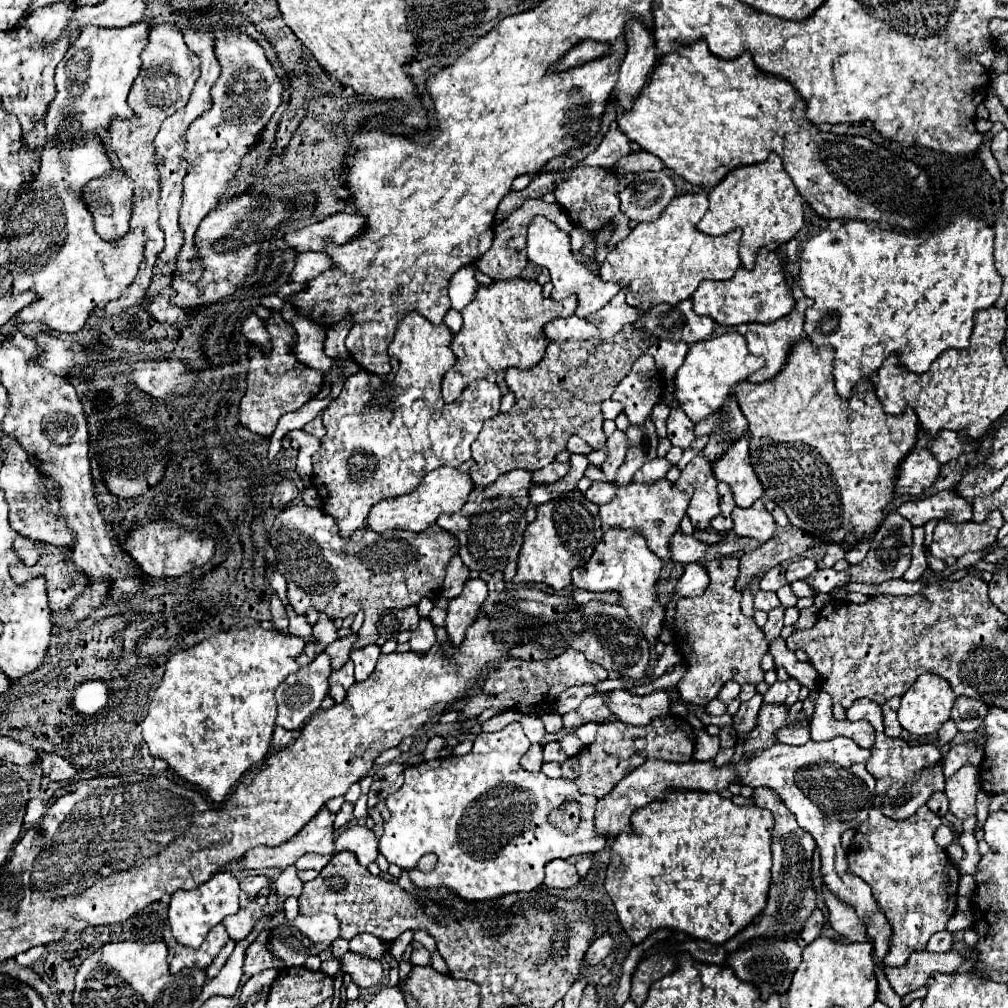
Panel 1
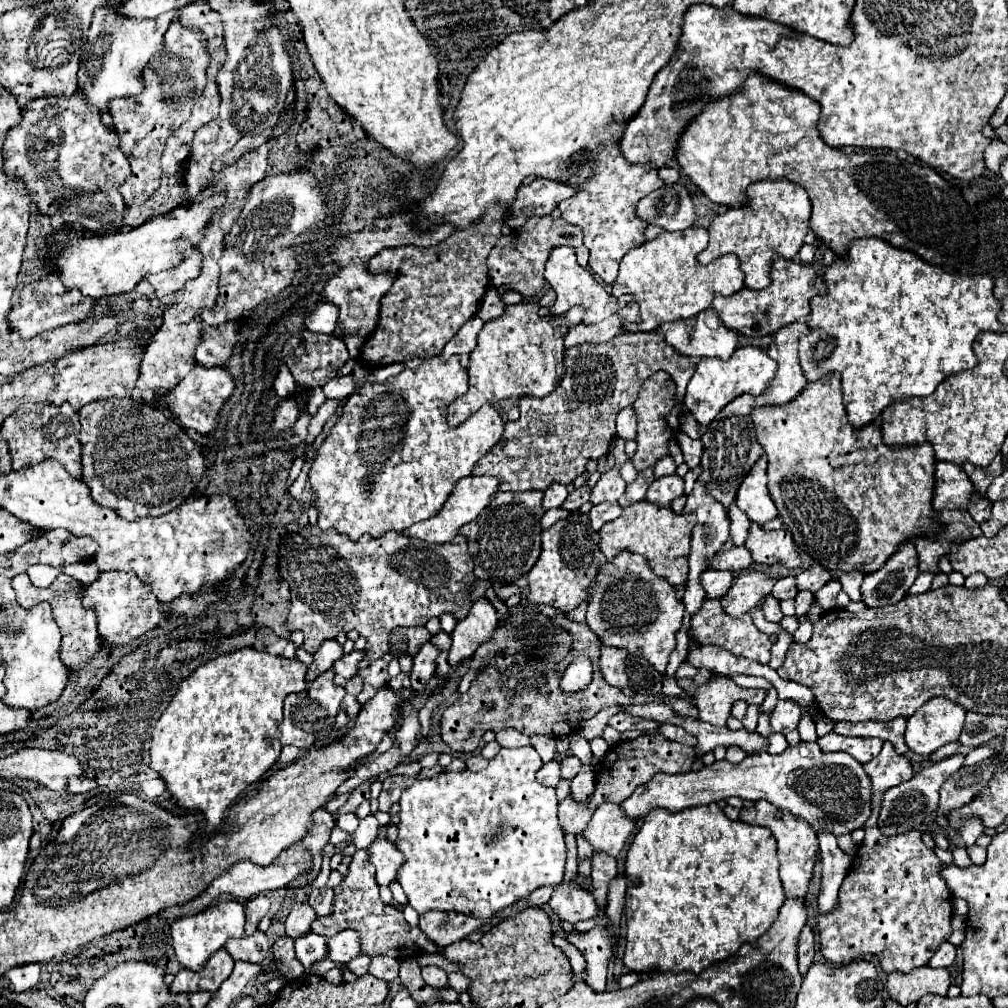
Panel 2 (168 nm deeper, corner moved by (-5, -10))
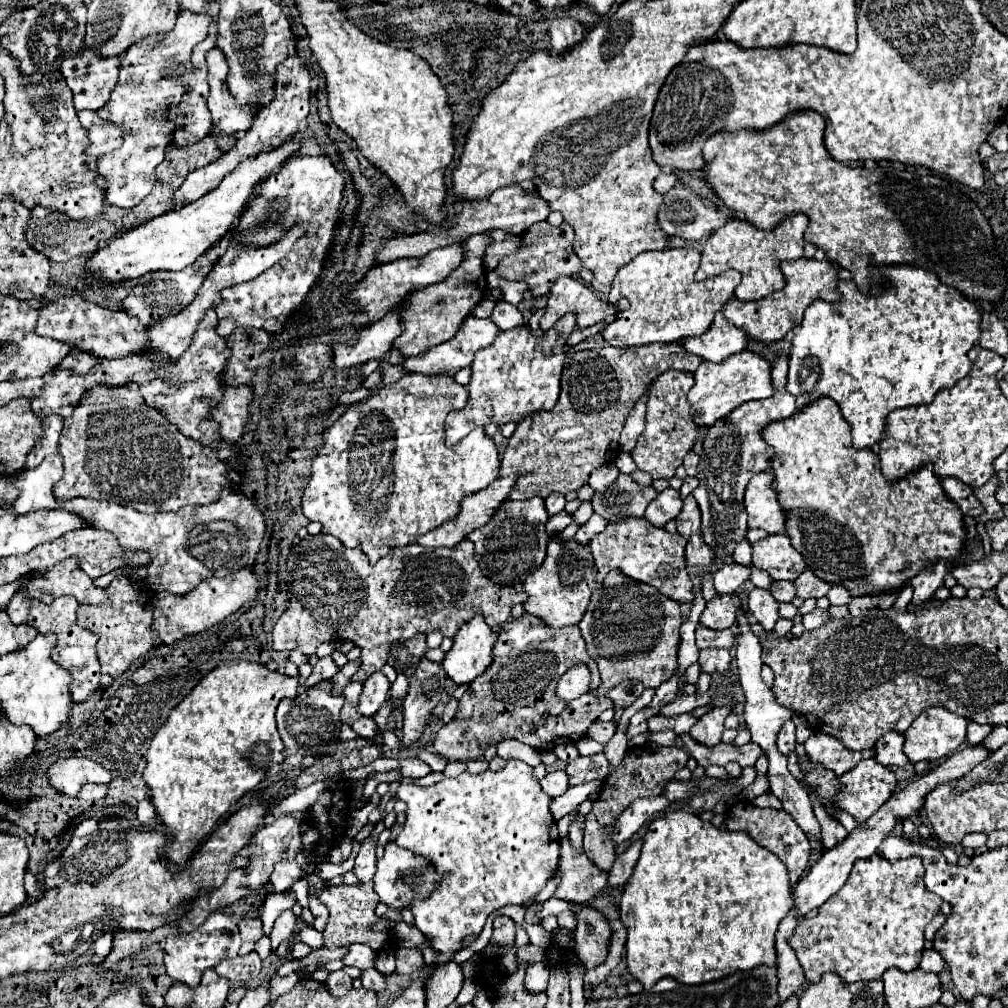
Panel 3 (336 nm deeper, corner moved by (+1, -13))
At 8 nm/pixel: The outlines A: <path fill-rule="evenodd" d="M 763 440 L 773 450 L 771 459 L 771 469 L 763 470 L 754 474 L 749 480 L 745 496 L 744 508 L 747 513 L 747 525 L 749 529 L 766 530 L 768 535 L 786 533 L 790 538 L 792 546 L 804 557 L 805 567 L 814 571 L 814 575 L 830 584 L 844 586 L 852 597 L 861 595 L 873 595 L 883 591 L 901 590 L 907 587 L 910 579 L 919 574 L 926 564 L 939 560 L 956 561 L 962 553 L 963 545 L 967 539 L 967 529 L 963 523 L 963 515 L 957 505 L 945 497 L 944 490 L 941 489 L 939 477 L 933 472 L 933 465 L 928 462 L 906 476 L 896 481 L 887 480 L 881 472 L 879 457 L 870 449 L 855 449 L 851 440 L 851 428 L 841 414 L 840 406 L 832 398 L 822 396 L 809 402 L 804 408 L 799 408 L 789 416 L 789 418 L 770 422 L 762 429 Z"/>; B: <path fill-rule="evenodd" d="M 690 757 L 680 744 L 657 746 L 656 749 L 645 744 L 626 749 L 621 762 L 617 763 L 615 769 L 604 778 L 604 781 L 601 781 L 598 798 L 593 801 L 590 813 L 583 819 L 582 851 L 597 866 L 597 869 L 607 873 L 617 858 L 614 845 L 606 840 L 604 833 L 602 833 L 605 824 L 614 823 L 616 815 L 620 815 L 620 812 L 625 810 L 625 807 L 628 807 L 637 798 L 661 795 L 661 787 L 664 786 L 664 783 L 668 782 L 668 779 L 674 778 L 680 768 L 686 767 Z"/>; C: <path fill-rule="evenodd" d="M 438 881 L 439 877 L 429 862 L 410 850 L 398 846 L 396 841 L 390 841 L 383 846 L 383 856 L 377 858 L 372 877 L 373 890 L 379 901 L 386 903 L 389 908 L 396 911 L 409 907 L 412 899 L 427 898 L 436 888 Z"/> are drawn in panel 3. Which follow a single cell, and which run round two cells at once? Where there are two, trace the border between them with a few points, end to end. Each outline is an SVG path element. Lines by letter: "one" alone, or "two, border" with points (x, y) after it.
A: two, border (771, 469), (772, 478), (770, 486), (774, 490), (776, 499), (784, 512), (785, 532)
B: one
C: one

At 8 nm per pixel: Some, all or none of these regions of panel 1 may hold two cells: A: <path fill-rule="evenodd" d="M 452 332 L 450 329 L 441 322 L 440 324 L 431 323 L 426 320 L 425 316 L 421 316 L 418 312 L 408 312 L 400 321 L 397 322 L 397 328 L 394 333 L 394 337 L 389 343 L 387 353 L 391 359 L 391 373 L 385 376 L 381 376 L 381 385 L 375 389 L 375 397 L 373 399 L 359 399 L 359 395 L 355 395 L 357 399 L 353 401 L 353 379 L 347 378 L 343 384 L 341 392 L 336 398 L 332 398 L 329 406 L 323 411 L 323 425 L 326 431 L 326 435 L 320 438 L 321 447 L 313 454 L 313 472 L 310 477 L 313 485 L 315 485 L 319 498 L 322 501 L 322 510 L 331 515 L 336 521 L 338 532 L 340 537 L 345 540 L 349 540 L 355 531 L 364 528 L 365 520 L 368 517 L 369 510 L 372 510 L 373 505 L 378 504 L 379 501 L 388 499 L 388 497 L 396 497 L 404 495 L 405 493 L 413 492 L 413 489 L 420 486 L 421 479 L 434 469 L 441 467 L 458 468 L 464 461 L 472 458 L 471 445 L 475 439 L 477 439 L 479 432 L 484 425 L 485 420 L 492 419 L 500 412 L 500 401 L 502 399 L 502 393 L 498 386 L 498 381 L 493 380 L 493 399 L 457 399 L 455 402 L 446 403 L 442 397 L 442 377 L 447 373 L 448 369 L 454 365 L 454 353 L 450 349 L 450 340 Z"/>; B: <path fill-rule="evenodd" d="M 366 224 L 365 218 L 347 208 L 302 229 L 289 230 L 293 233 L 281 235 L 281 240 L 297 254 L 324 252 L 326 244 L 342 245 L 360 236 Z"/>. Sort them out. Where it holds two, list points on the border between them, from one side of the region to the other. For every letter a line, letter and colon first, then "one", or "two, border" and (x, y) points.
A: one
B: one

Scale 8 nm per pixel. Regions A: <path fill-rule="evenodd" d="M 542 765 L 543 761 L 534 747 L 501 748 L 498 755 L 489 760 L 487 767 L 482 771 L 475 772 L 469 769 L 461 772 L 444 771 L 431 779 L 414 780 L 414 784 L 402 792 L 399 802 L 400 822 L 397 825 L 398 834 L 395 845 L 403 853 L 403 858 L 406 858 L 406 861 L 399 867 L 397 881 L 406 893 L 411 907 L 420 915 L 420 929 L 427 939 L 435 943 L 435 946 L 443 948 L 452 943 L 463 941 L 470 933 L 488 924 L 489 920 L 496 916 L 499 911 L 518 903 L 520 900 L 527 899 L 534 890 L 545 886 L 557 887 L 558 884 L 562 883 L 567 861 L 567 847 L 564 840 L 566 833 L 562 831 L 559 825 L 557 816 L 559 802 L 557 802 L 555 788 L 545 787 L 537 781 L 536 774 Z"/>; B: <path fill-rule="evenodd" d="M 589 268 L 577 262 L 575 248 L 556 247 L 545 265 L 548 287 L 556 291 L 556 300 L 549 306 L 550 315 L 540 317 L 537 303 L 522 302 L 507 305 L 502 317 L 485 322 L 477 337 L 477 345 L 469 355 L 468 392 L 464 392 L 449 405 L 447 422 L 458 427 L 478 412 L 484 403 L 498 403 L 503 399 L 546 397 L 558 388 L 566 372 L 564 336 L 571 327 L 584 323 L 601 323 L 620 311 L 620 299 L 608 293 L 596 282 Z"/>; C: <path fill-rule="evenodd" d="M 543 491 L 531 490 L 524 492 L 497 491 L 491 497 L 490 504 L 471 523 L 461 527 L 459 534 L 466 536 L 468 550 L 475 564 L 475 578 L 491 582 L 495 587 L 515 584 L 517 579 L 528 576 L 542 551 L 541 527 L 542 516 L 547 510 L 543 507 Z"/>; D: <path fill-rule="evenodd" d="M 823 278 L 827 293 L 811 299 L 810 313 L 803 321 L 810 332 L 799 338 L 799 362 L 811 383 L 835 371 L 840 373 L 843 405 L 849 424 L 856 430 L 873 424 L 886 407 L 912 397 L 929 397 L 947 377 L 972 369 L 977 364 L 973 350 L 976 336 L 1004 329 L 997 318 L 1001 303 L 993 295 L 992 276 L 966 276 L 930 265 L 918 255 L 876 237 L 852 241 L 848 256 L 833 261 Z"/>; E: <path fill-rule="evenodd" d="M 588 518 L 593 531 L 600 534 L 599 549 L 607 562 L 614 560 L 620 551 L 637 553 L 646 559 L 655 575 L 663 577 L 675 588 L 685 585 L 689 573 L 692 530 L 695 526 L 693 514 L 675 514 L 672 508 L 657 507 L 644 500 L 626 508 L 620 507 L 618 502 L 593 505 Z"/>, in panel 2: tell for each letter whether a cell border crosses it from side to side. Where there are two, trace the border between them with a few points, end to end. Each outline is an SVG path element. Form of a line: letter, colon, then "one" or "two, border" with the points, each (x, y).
A: two, border (420, 915), (443, 910), (489, 919)
B: two, border (550, 315), (560, 315), (572, 306), (578, 305), (584, 310), (583, 321)
C: one
D: one
E: two, border (623, 508), (619, 515), (606, 522), (599, 529), (599, 532)

